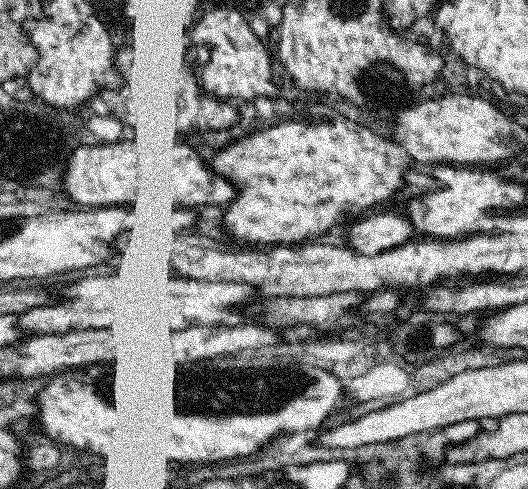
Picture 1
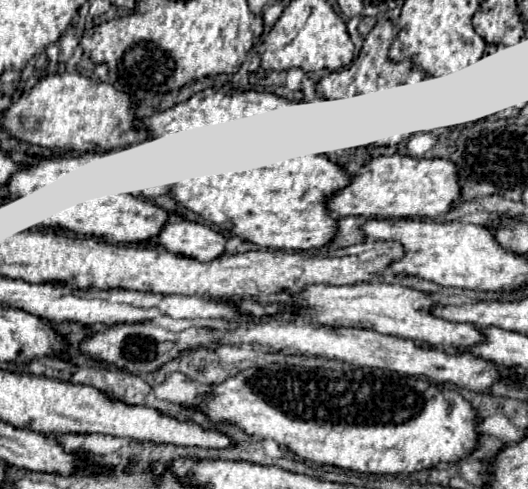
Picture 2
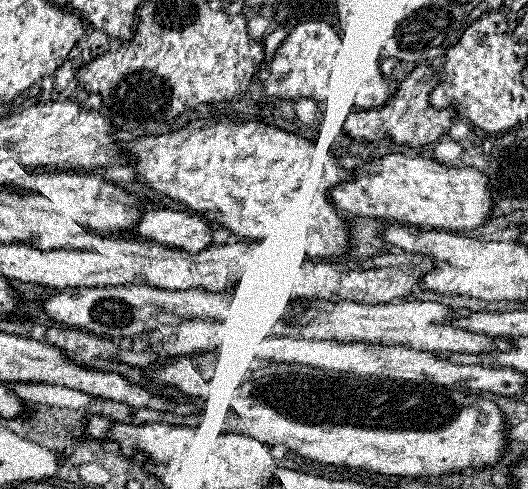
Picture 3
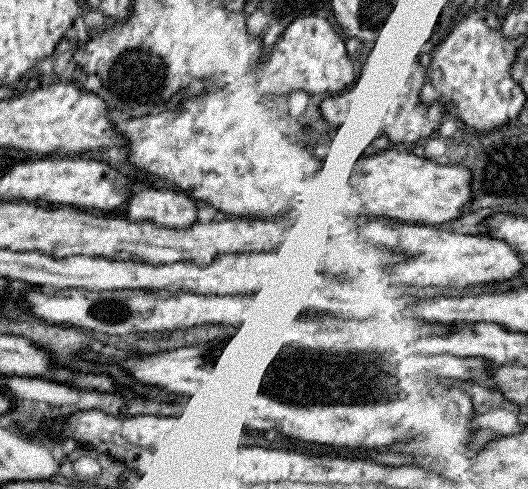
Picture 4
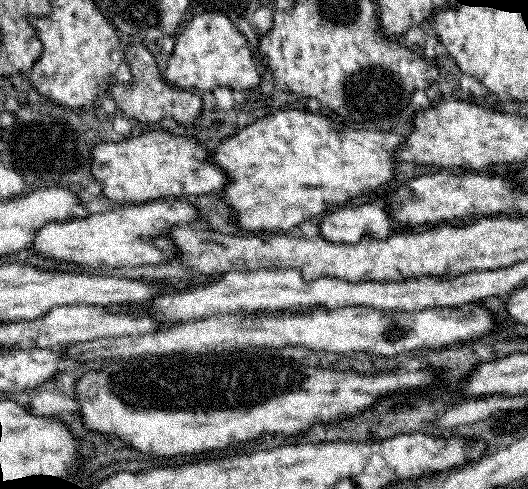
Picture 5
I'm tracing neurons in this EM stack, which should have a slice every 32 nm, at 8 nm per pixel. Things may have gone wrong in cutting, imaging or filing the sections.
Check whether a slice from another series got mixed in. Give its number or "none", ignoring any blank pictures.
none

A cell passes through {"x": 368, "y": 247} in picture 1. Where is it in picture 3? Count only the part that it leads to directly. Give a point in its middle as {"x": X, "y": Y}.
{"x": 172, "y": 229}

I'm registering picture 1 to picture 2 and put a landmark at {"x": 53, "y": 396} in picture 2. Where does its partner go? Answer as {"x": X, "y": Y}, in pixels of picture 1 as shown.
{"x": 506, "y": 378}

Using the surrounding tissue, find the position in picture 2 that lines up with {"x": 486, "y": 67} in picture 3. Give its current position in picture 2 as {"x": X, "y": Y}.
{"x": 439, "y": 15}

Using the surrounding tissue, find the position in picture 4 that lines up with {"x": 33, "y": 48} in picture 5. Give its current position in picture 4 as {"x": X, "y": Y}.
{"x": 520, "y": 70}

